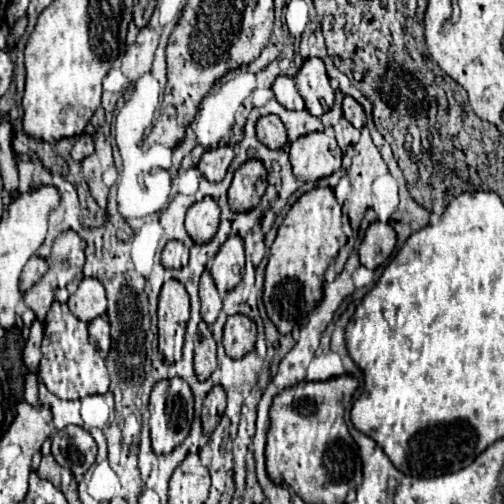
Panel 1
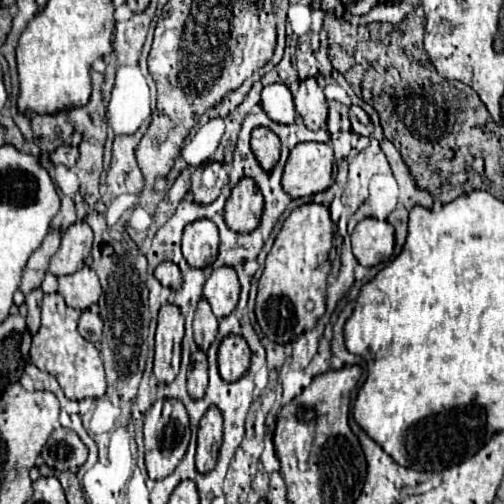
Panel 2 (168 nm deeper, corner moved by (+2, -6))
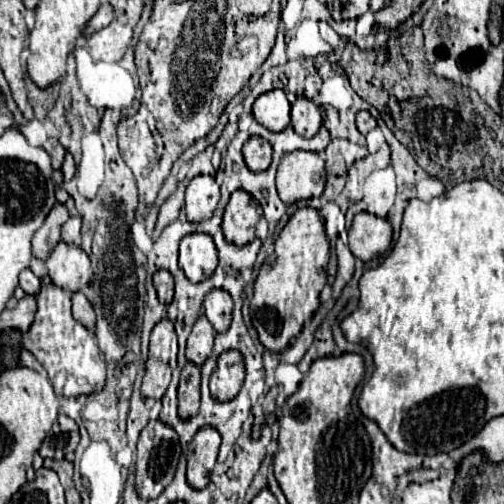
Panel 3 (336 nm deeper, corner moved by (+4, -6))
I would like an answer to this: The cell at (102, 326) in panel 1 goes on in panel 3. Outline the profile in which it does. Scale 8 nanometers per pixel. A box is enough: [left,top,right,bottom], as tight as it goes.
[72,292,96,330]

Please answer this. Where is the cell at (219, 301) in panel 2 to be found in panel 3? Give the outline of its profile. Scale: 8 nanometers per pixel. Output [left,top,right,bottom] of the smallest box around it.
[204,288,232,332]

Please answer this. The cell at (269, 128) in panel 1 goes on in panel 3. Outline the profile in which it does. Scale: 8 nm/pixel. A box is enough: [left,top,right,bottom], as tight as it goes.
[244,136,272,172]

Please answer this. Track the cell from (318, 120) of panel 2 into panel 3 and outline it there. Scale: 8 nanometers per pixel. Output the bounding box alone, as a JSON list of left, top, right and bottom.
[292,96,322,138]

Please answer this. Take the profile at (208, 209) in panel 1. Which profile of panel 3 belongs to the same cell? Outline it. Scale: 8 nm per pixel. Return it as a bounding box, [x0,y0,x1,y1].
[180,232,218,282]

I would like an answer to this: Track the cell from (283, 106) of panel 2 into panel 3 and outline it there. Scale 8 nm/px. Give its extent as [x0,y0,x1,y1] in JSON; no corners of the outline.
[252,90,290,132]

